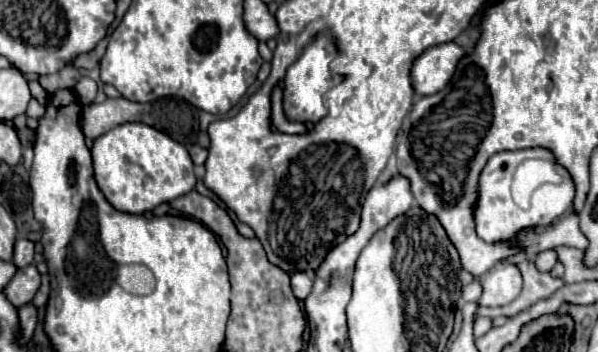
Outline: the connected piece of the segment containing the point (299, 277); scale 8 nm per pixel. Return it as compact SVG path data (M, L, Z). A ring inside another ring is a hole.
M293 273L291 275L291 287L293 287L293 293L297 299L305 301L307 299L307 293L311 293L311 277L307 273Z

